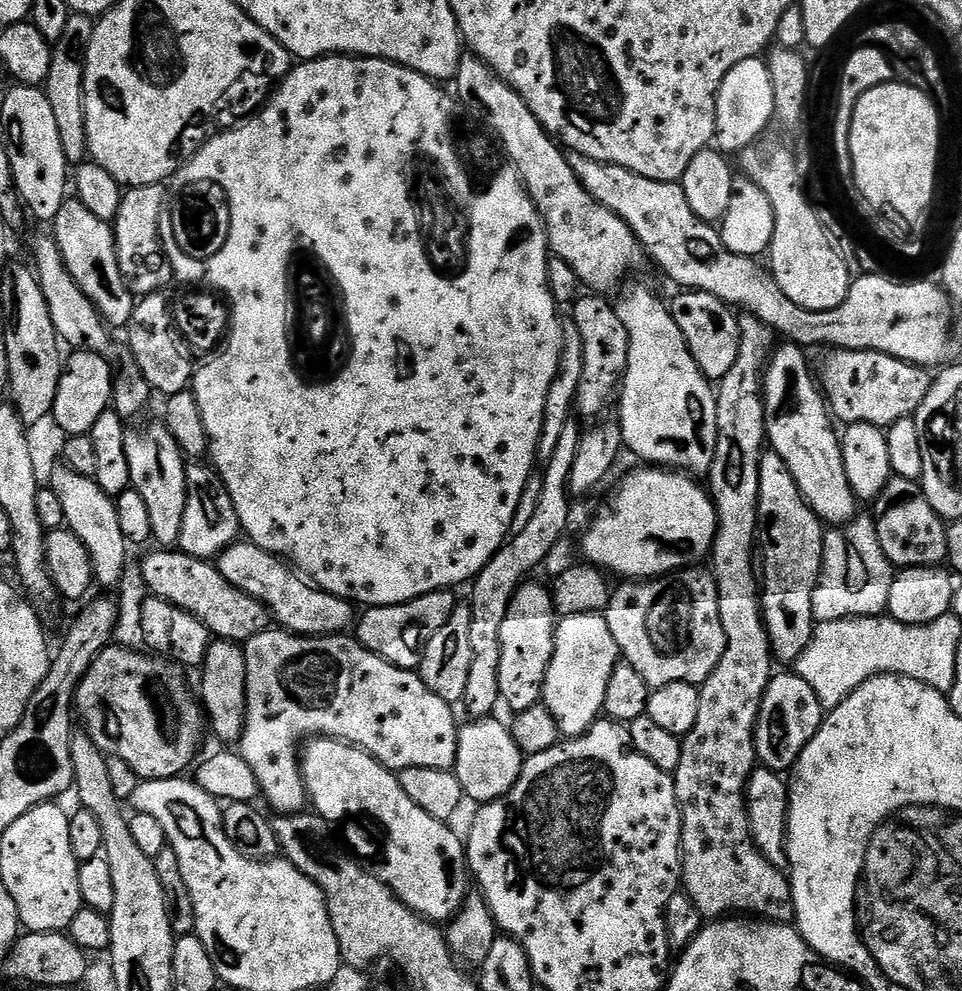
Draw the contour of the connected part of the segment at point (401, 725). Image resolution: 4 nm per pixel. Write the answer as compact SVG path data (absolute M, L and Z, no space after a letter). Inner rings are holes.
M269 630L259 632L254 638L250 638L243 645L244 657L246 658L246 690L244 691L244 731L241 732L238 741L238 751L241 758L254 770L254 778L258 778L260 796L273 809L276 814L287 814L290 812L302 812L306 808L306 793L304 791L304 779L300 777L300 766L298 763L298 745L309 738L318 736L330 736L334 740L343 740L354 748L361 748L363 752L370 753L378 763L385 768L399 773L404 768L422 766L423 768L446 768L449 770L456 767L456 742L458 721L454 713L453 705L447 704L438 694L434 694L420 677L419 671L410 668L399 668L390 662L386 662L378 654L366 650L360 641L348 634L337 634L334 636L297 636L295 632L283 630Z

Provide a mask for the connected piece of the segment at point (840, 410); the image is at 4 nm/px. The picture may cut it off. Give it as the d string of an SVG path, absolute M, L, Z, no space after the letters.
M845 348L829 353L820 376L818 372L818 384L831 415L844 426L873 424L887 430L894 422L909 419L918 410L922 398L926 398L934 379L929 369L907 364L890 354Z

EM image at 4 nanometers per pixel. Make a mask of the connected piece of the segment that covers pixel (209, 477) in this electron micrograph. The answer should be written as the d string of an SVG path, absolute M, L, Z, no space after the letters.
M192 462L187 465L188 497L186 510L182 518L182 534L179 551L197 556L199 560L211 561L225 552L231 544L237 543L242 529L240 519L234 510L234 502L224 485L217 482L218 477L211 467L204 462Z

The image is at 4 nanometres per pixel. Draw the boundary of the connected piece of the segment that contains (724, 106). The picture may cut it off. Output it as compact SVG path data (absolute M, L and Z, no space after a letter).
M751 56L742 59L727 71L715 100L715 138L717 151L734 156L751 147L764 133L774 112L773 83L769 68L763 57Z

